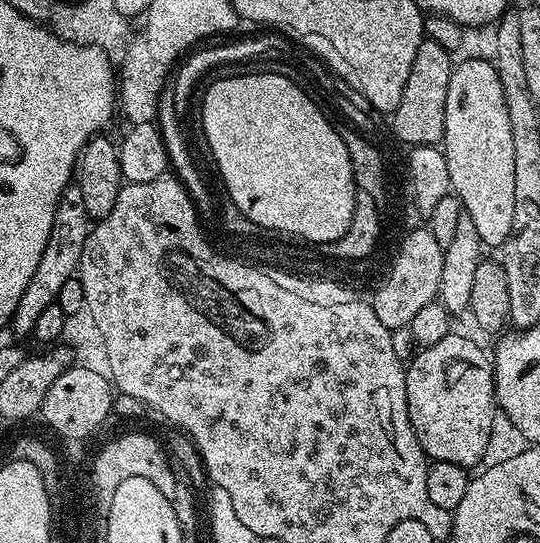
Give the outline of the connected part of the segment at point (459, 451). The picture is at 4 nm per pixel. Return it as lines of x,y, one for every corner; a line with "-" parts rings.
451,334
440,338
440,342
425,345
405,369
408,414
423,452
431,461
456,462
456,466
467,470
473,469
473,464
481,465
494,432
494,412
496,416
494,365
488,352
466,336

